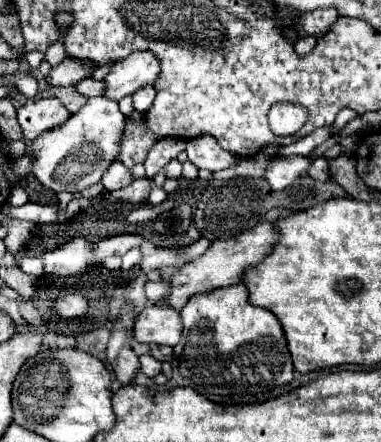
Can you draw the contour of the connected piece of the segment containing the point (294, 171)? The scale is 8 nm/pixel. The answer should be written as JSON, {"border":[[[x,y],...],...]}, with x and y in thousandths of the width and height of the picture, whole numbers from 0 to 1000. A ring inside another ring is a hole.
{"border":[[[761,353],[761,357],[730,357],[714,367],[714,376],[698,389],[698,407],[714,421],[714,430],[745,430],[761,421],[777,403],[793,394],[808,394],[819,376],[819,357],[808,353]]]}

